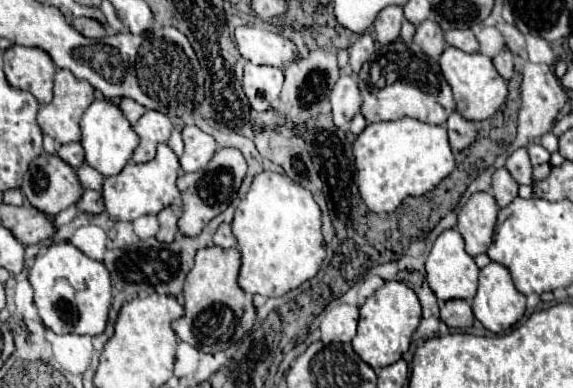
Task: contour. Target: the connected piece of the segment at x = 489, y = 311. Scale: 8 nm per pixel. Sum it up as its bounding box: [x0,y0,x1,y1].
[471,262,525,334]

